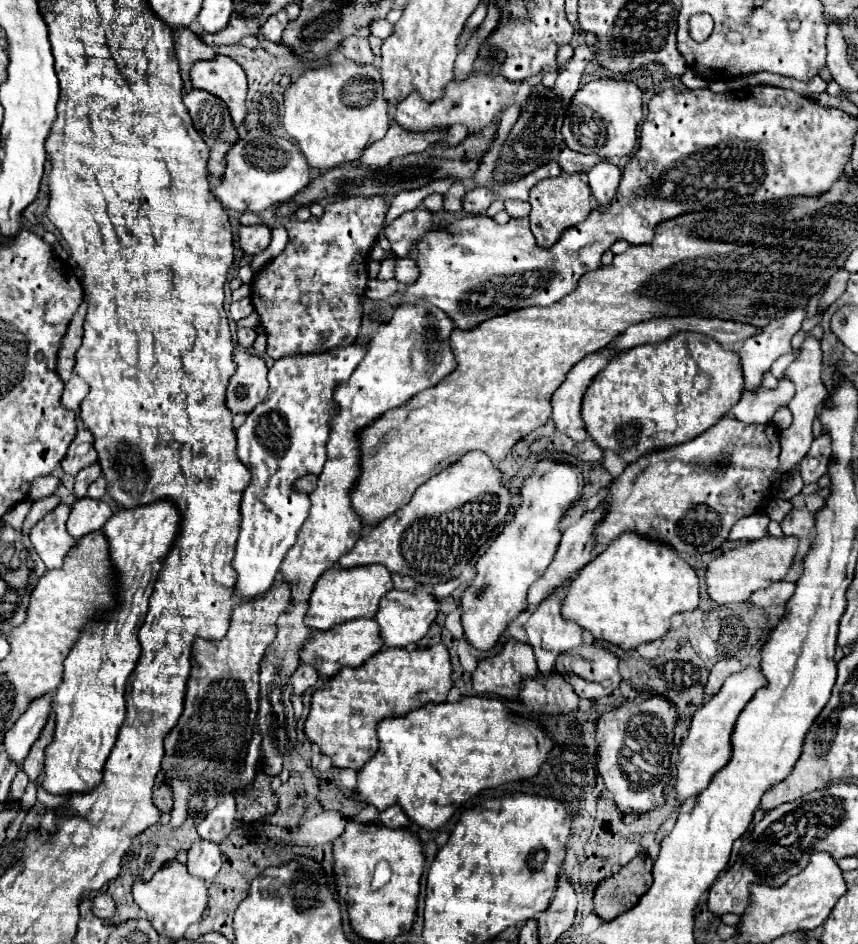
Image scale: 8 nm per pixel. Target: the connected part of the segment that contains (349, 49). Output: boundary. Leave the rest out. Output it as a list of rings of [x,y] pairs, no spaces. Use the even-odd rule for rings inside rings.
[[[350,36],[348,40],[344,40],[344,44],[340,44],[338,48],[348,60],[360,64],[360,66],[366,66],[366,64],[372,64],[374,62],[374,54],[368,46],[368,40],[366,38],[358,38],[358,36]]]

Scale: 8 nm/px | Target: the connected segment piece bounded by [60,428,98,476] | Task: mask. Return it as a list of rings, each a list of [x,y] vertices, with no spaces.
[[[84,428],[84,430],[78,430],[78,434],[76,434],[74,442],[70,444],[70,448],[68,448],[64,460],[60,462],[60,466],[66,474],[76,476],[82,468],[94,464],[96,460],[98,460],[98,454],[94,450],[94,436],[92,436],[90,430]]]

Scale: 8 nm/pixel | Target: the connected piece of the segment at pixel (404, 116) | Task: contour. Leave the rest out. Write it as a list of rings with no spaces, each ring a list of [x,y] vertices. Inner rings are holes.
[[[472,74],[468,80],[456,84],[452,82],[446,92],[444,92],[444,100],[438,100],[436,104],[422,104],[420,96],[408,96],[408,100],[404,100],[404,104],[400,104],[400,108],[396,108],[396,124],[404,126],[406,130],[412,132],[424,132],[430,128],[450,128],[452,124],[460,122],[466,124],[470,132],[476,132],[484,126],[488,126],[494,118],[498,118],[500,110],[504,110],[506,104],[512,102],[520,102],[524,104],[532,90],[534,84],[538,84],[542,80],[542,76],[530,76],[524,82],[508,82],[504,76],[486,76],[486,74]]]

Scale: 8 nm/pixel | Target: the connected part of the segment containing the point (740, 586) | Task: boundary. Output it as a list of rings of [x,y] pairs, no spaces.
[[[764,536],[754,542],[746,542],[734,550],[724,552],[706,566],[706,588],[708,596],[716,604],[738,604],[746,602],[756,590],[768,588],[774,582],[780,582],[792,566],[792,560],[798,550],[798,538],[772,538]]]

